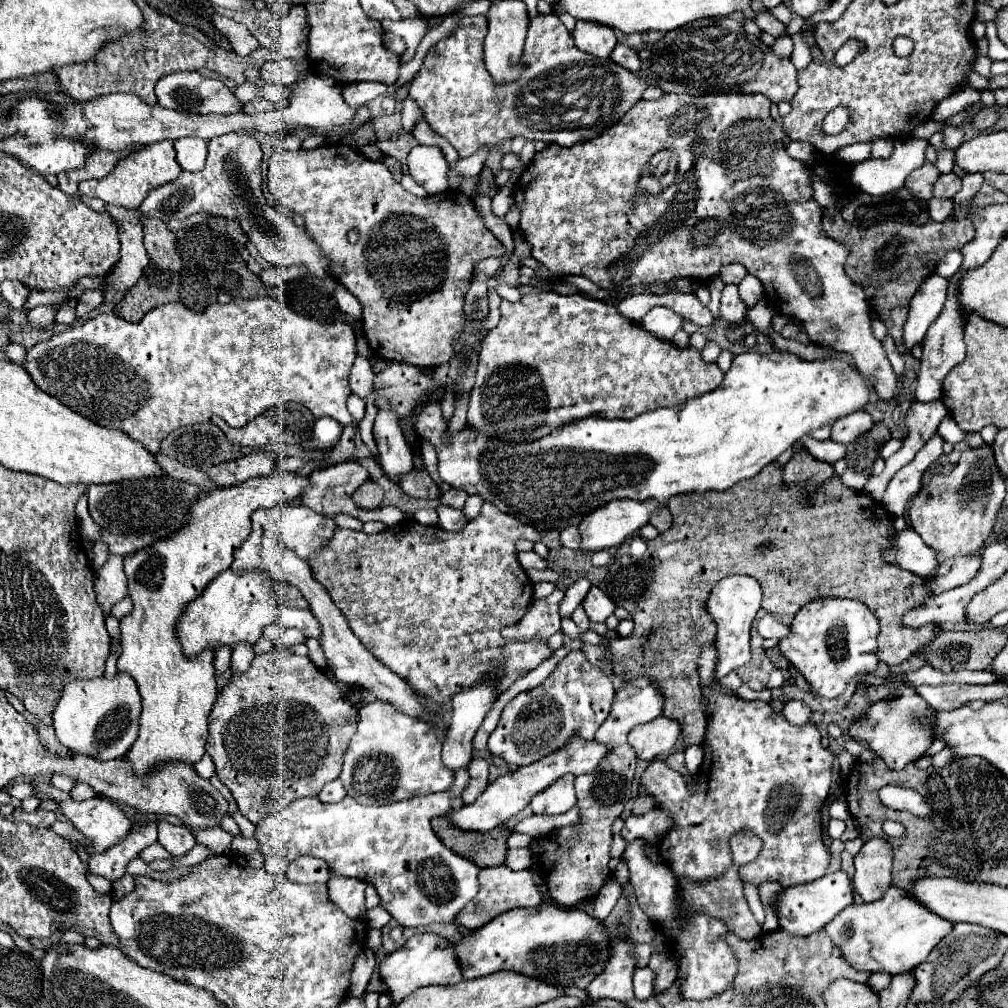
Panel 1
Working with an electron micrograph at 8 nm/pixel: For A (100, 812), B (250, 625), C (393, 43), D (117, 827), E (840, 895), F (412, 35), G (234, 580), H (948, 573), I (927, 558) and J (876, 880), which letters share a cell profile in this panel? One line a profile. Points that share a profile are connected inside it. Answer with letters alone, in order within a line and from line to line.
A D
B G
C
E
F
H
I
J

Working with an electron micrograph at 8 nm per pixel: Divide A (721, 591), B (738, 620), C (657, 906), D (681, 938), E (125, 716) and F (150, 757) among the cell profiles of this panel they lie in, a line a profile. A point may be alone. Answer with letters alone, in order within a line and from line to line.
A B
C D
E
F

